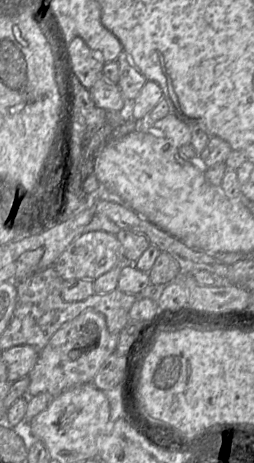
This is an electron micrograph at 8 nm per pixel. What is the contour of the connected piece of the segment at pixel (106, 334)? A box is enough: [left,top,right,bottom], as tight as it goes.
[22,308,118,401]

